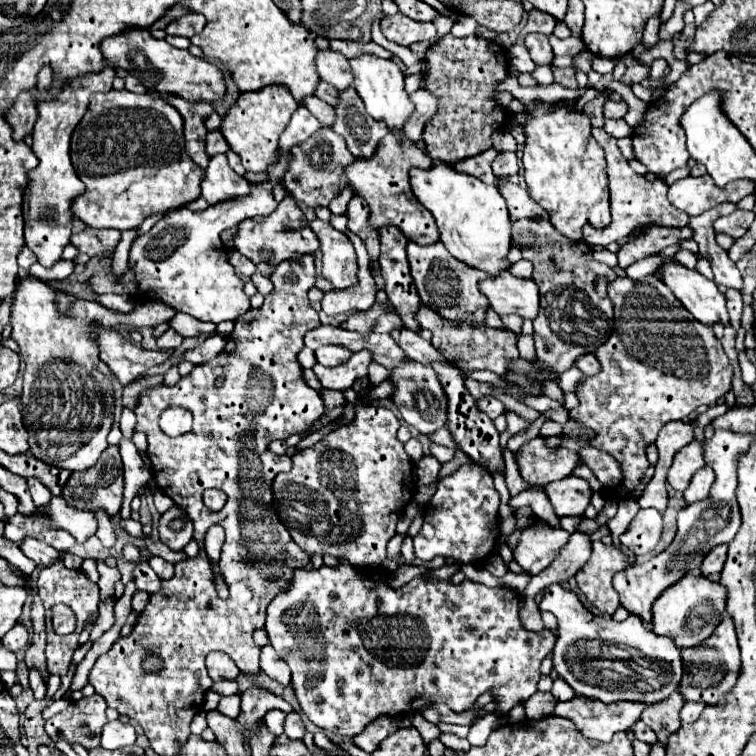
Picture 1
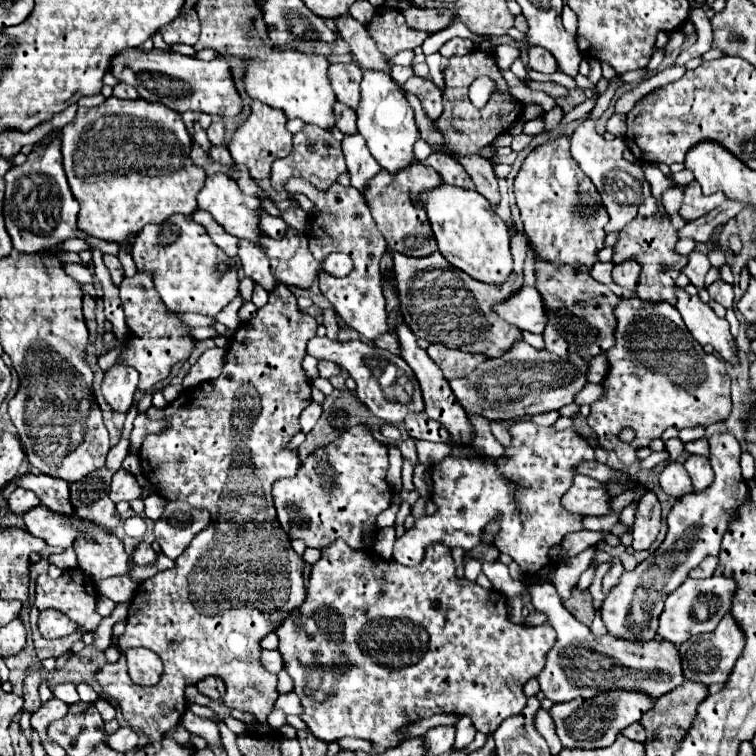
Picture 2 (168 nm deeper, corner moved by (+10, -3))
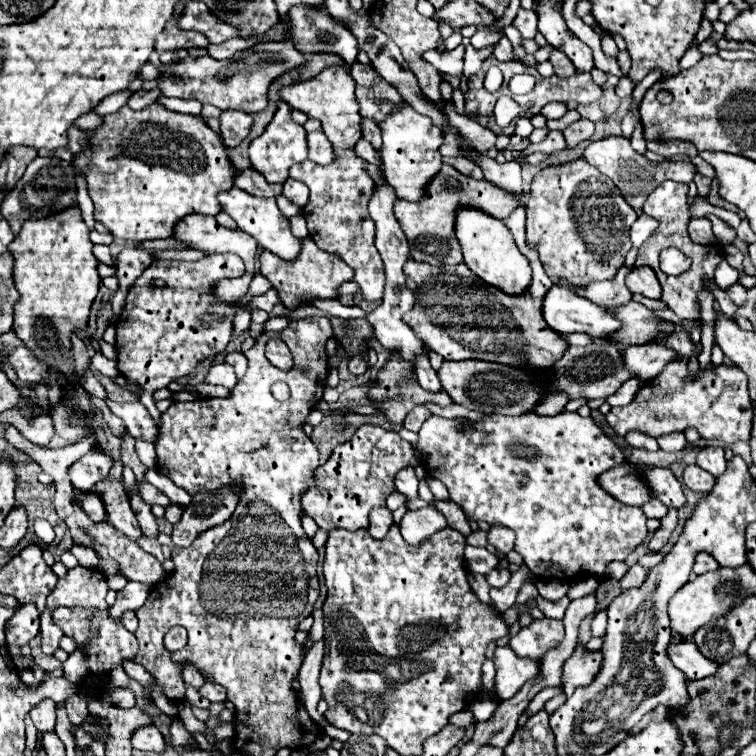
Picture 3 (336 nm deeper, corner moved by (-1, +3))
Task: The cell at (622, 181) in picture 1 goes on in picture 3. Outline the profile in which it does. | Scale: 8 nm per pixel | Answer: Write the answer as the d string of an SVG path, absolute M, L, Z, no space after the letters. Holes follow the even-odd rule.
M611 136L611 138L605 138L605 140L599 140L599 142L593 142L587 146L585 150L585 158L597 168L601 170L605 176L609 176L615 186L621 190L623 198L635 208L635 210L641 210L647 196L653 192L653 188L659 186L659 182L663 180L679 180L679 182L691 182L693 176L697 174L697 168L695 164L691 162L661 162L661 164L653 164L651 160L647 160L645 156L637 154L629 140L623 138L623 136Z

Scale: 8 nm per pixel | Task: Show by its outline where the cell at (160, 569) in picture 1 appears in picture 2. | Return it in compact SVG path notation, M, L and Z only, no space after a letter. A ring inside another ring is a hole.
M140 542L136 552L134 552L134 562L138 566L152 566L156 562L158 554L152 550L152 546L148 542Z

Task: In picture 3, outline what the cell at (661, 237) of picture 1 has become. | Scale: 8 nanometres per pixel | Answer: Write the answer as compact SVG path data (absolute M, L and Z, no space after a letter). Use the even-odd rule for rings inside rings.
M633 268L633 272L629 272L625 284L633 294L643 294L651 300L661 298L661 288L659 288L659 282L655 280L655 272L651 272L651 268Z

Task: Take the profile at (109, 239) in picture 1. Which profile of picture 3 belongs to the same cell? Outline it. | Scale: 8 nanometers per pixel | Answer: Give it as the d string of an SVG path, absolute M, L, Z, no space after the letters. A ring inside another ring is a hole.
M125 248L117 258L117 278L119 278L119 290L111 298L113 312L121 312L125 304L127 290L141 276L145 268L149 268L157 258L145 250L137 248Z

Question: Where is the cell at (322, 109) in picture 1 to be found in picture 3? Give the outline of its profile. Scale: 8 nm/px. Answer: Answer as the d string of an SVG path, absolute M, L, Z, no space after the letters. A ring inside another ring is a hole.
M361 138L355 146L355 153L363 158L365 161L375 164L377 166L382 165L382 160L377 151L367 142L364 138Z

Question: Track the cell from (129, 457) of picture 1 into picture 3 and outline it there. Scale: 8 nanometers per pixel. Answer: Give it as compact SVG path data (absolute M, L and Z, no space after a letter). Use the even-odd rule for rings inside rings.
M141 482L139 484L139 492L141 492L141 496L143 496L143 500L147 502L147 504L159 504L159 506L163 506L163 508L167 508L167 506L171 506L173 502L167 498L167 496L163 496L163 492L159 492L155 486L151 486L149 482Z

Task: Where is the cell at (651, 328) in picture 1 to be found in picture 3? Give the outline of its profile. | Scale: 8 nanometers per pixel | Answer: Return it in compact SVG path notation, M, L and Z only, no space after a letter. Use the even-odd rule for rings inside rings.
M681 324L675 326L679 328L679 336L671 336L671 340L663 340L661 336L657 344L677 350L683 358L669 362L655 380L645 382L631 404L623 408L611 408L611 412L607 414L609 426L621 436L625 436L629 430L641 430L657 438L661 434L695 428L701 438L719 440L723 444L749 440L753 404L747 392L747 376L743 376L739 368L721 364L717 368L707 368L703 374L697 374L697 378L691 378L687 372L687 362L693 354L693 344L689 340L687 330Z

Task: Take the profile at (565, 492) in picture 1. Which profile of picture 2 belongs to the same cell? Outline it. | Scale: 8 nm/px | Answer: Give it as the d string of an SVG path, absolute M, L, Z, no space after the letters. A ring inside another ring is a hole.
M576 476L572 486L560 500L564 510L568 510L572 514L582 514L582 516L608 514L608 502L610 502L610 496L608 496L604 484L600 484L588 476Z

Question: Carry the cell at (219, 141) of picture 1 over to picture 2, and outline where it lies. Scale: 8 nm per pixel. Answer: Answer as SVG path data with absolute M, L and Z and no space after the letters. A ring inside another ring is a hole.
M214 120L212 124L210 124L210 128L206 130L206 134L208 134L208 140L210 142L220 142L220 144L224 144L224 124L222 124L222 120Z

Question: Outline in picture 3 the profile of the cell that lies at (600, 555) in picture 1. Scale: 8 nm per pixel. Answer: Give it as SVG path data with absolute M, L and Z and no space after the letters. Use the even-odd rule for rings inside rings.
M635 564L635 566L631 568L631 572L621 580L621 588L623 588L623 590L639 588L639 586L645 582L645 578L649 576L649 572L651 572L651 568L643 568L641 564Z

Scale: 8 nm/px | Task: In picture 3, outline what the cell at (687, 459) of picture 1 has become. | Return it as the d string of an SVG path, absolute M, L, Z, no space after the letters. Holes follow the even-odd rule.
M691 464L685 468L683 472L683 482L687 488L691 488L693 492L699 494L707 494L713 490L715 486L715 476L711 476L709 472L705 472L703 468L699 468L697 464Z

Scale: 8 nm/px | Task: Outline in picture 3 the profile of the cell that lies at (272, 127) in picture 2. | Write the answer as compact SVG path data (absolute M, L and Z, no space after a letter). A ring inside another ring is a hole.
M279 102L279 108L271 120L271 124L267 126L267 130L255 138L249 146L249 158L251 164L257 172L261 172L265 176L267 182L279 182L283 184L289 178L289 168L297 162L307 160L307 138L305 138L305 130L303 126L299 126L297 122L293 122L291 118L291 106L287 106L285 102Z

